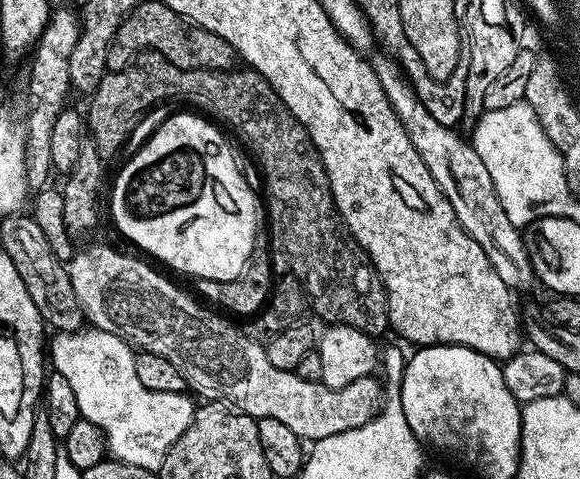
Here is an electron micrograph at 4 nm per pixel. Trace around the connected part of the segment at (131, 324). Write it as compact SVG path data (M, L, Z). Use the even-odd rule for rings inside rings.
M109 245L78 248L67 263L75 299L92 328L119 335L119 339L133 346L134 350L163 355L163 359L167 359L167 363L174 365L179 375L183 375L186 386L198 398L201 396L201 399L209 403L224 403L254 419L279 419L279 423L291 427L297 437L309 443L327 439L327 435L339 435L343 431L361 427L380 410L383 404L383 385L378 378L376 381L376 376L355 379L355 383L347 383L347 387L338 389L327 387L321 380L299 379L296 371L273 366L271 359L267 359L265 345L257 342L256 336L248 337L239 326L229 322L232 320L228 316L206 307L196 296L188 297L175 282L161 277L160 268L152 269L148 260L137 257L120 253Z

